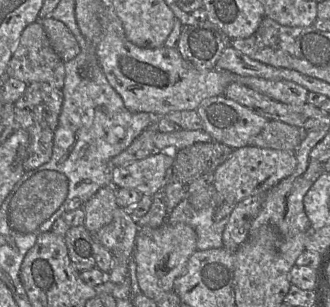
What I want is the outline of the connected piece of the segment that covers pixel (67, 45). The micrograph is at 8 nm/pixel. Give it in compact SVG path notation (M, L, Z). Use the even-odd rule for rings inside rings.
M51 17L38 21L41 21L52 48L64 62L72 60L80 53L77 39L63 22Z

